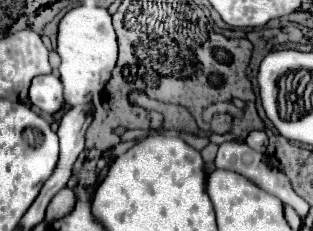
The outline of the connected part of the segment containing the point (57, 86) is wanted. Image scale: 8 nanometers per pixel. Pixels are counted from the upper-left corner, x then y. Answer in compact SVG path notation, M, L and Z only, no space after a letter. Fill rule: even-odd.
M56 74L36 76L30 86L30 100L34 106L38 106L42 112L58 112L64 106L64 94L62 94L62 82Z

